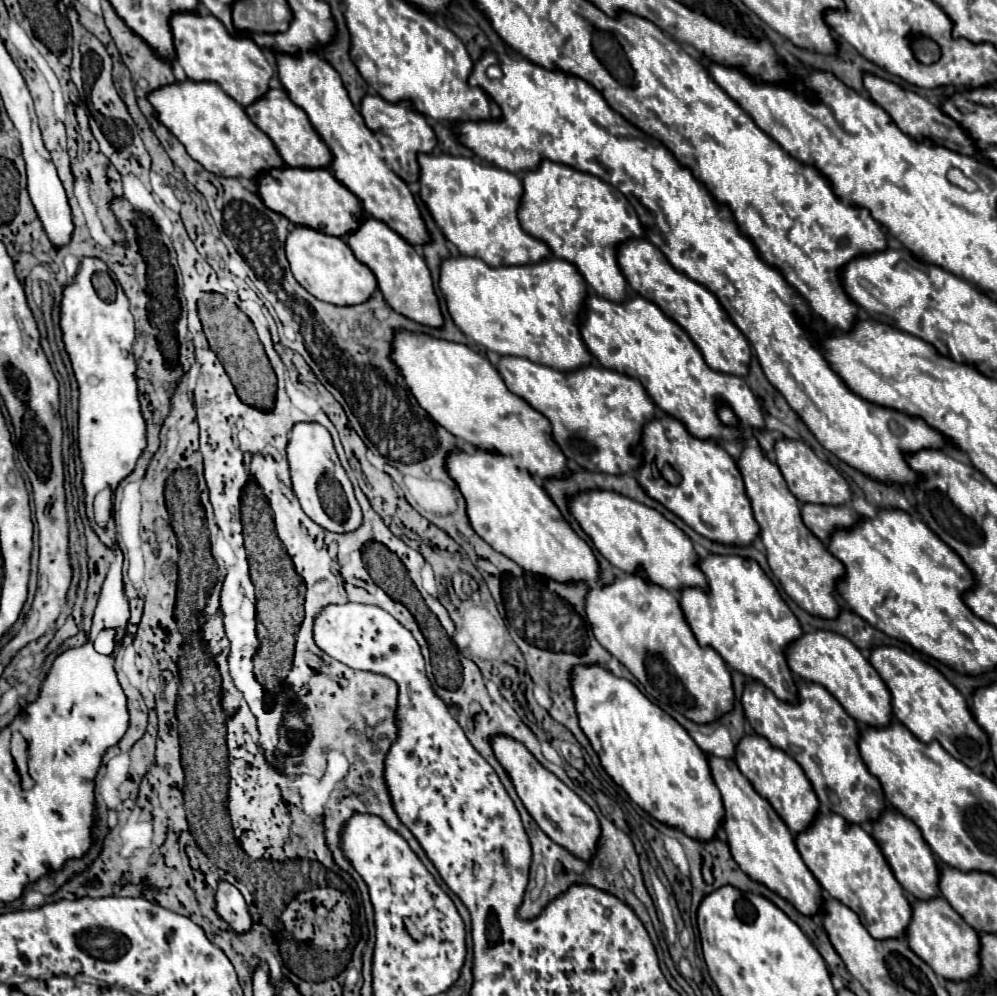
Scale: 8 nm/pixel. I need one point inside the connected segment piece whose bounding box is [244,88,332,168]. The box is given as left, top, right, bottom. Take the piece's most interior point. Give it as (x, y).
(286, 124)

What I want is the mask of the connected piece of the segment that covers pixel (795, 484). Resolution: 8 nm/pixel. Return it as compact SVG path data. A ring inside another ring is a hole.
M778 440L774 446L776 464L790 488L790 492L800 502L812 502L812 504L844 504L850 500L850 486L848 482L826 462L816 456L816 452L802 440Z

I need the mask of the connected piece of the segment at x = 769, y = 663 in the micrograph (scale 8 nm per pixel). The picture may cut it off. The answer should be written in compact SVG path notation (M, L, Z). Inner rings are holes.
M708 554L706 558L700 558L698 562L700 570L704 572L708 580L708 590L704 588L682 588L680 590L680 608L684 612L684 620L692 628L696 640L700 646L712 646L734 670L742 672L744 676L758 678L764 686L768 686L778 698L784 702L796 702L796 682L786 666L786 658L782 650L786 648L786 642L792 642L802 634L798 618L792 614L788 604L778 594L772 580L764 574L764 570L758 566L756 560L742 558L742 556L722 556L722 554Z

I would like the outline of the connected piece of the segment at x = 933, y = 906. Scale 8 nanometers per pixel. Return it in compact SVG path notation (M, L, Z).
M938 894L928 900L912 900L912 918L906 928L906 938L910 948L942 978L954 980L954 978L970 978L970 974L978 972L980 960L978 960L978 932L968 926L962 916Z

